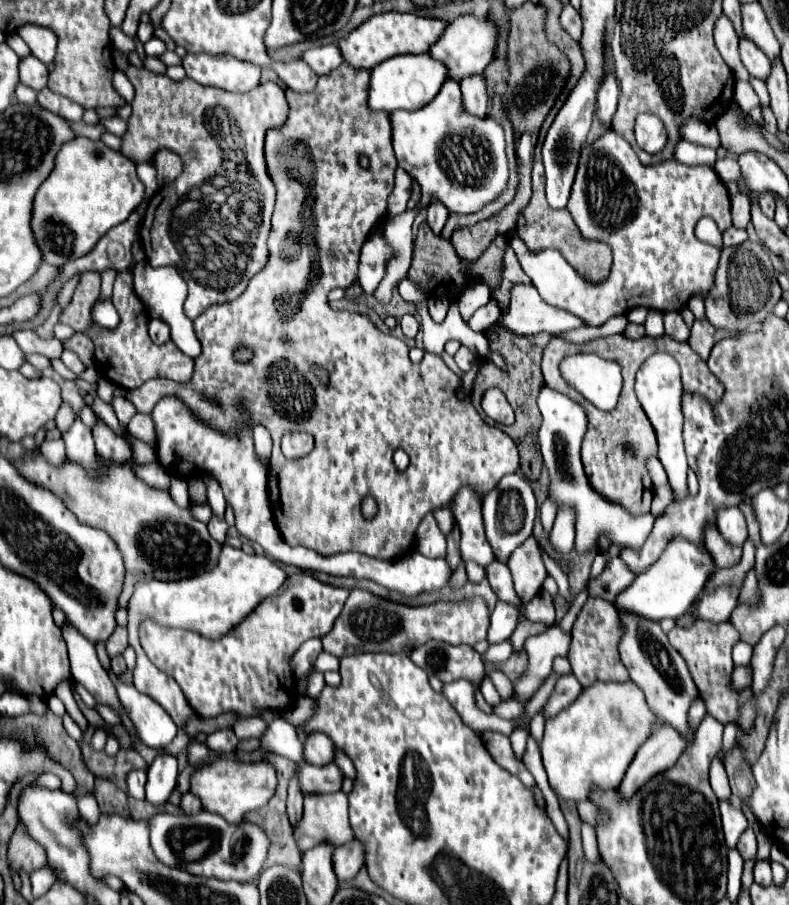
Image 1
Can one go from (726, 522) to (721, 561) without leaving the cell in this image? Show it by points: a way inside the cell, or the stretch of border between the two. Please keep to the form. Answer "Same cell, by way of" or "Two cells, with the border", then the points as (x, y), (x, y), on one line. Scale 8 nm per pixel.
Two cells, with the border (715, 526), (718, 528), (718, 531), (722, 534), (722, 537), (728, 543), (731, 543), (733, 546), (743, 546)

